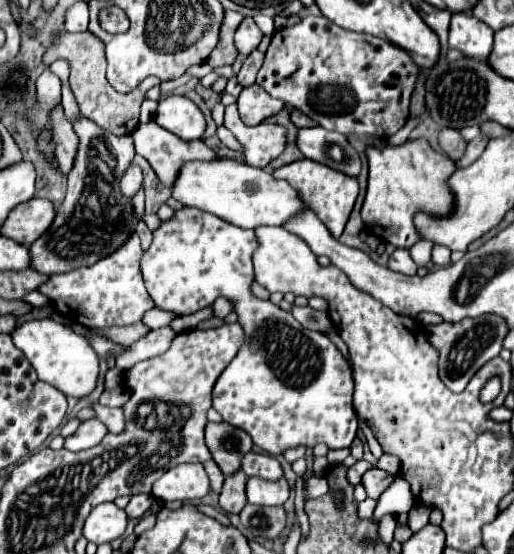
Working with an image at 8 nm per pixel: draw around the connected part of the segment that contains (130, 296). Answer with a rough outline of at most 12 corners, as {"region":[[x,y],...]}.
{"region":[[140,238],[40,292],[84,328],[136,324],[154,308]]}

